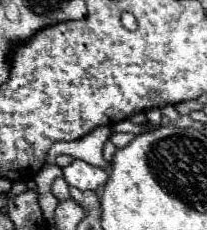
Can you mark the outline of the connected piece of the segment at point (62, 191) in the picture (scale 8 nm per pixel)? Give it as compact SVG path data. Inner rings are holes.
M57 178L53 182L53 188L51 190L53 190L53 194L55 194L57 200L67 200L69 198L69 186L67 186L65 178Z

